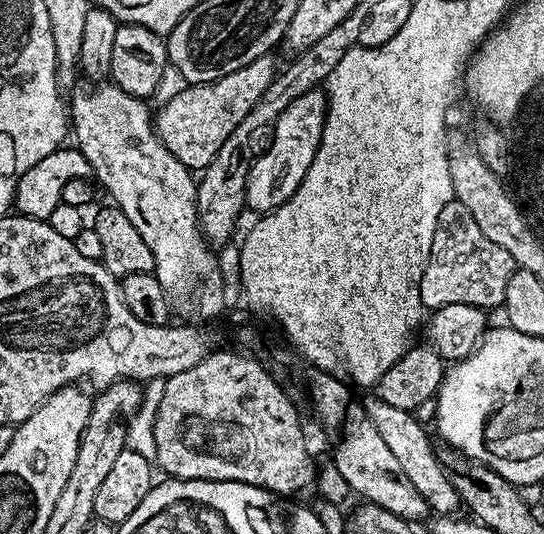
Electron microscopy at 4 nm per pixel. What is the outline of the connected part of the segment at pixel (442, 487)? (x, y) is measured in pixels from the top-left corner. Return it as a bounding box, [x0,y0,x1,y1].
[362,395,461,515]

